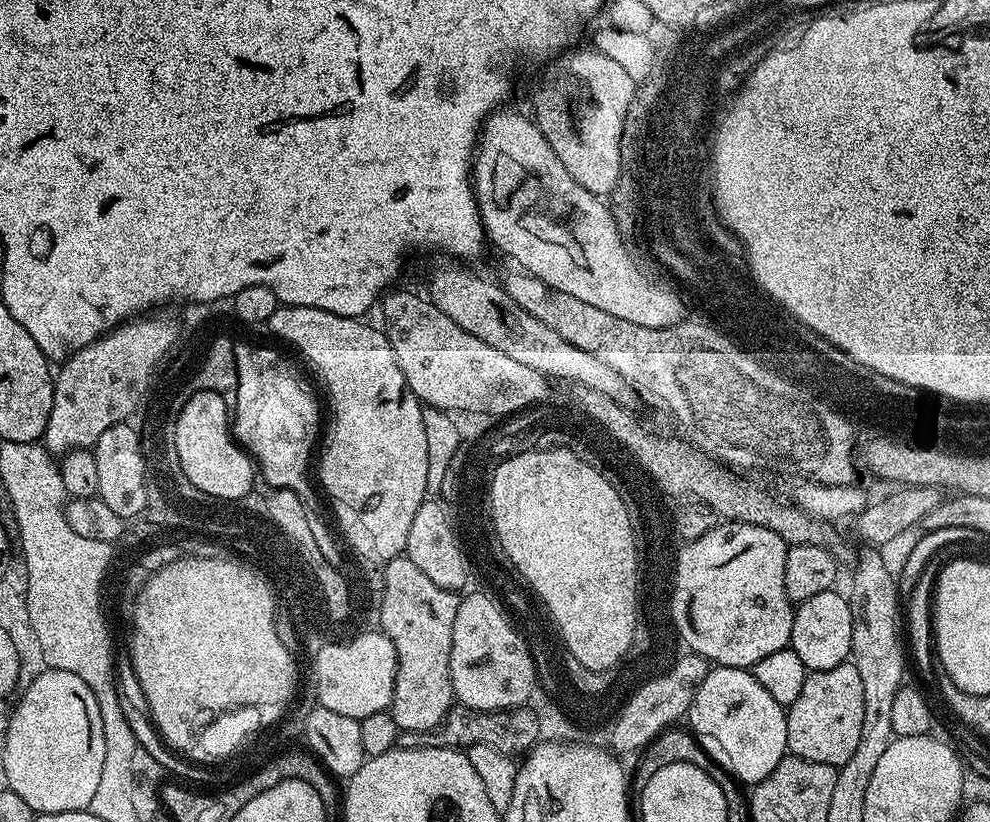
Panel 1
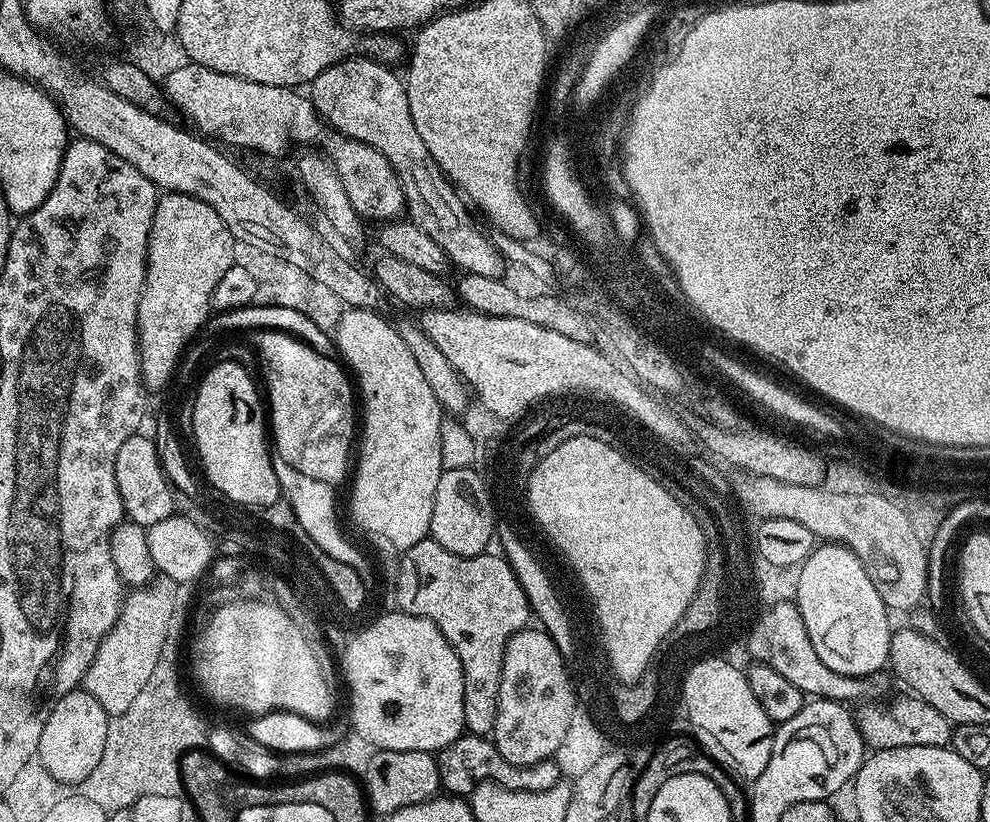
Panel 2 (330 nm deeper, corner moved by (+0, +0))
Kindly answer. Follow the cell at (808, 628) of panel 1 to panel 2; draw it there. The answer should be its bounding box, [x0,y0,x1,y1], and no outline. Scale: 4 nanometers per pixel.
[794,542,894,678]

